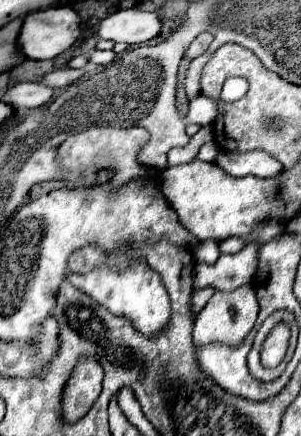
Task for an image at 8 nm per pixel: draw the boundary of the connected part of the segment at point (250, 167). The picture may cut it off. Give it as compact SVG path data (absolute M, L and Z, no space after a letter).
M220 151L218 157L214 159L214 163L232 177L254 175L254 177L268 179L268 177L282 173L282 165L264 151L248 151L248 153Z

